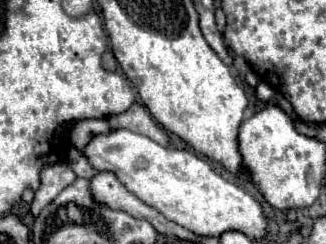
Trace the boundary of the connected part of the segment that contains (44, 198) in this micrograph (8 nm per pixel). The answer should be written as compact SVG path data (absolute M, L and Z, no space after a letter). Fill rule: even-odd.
M57 163L51 167L45 167L41 171L41 187L35 191L35 199L31 203L31 213L37 217L41 209L51 203L67 185L75 181L75 173L67 163Z

